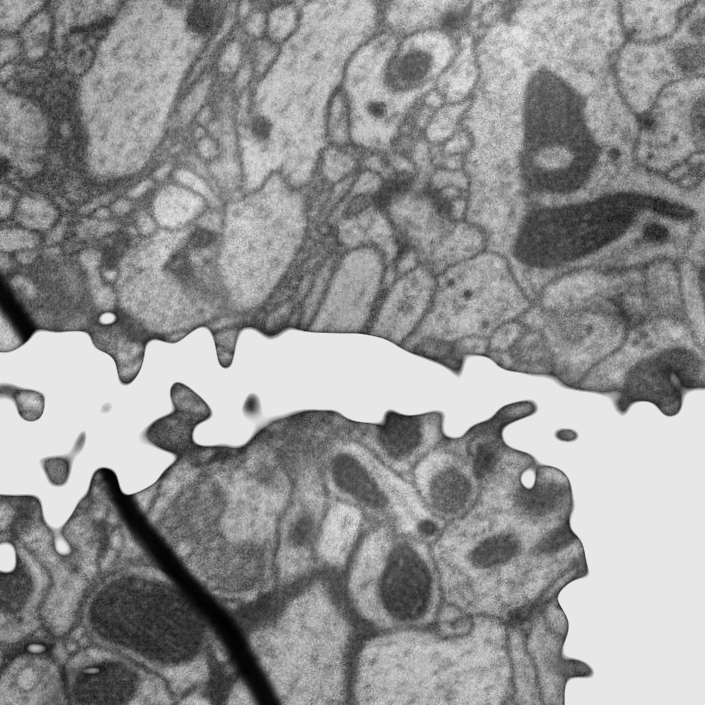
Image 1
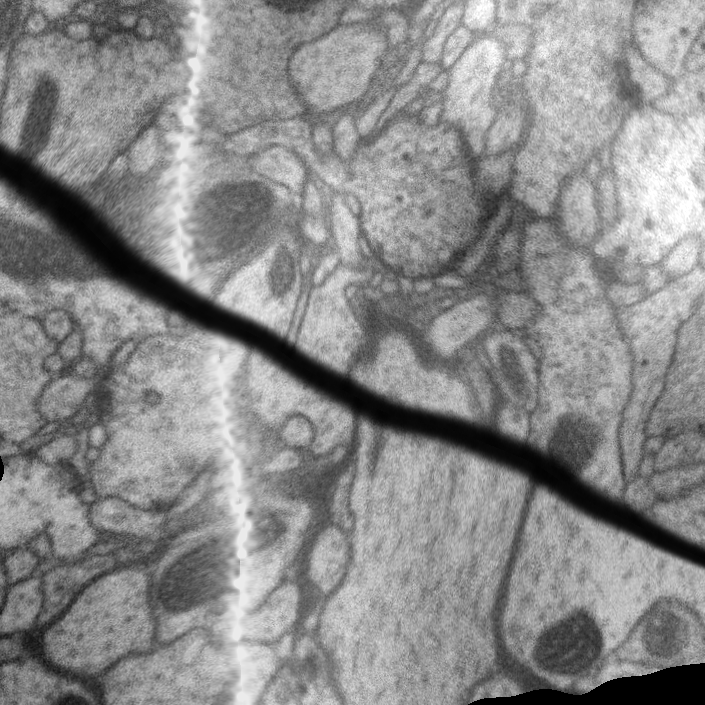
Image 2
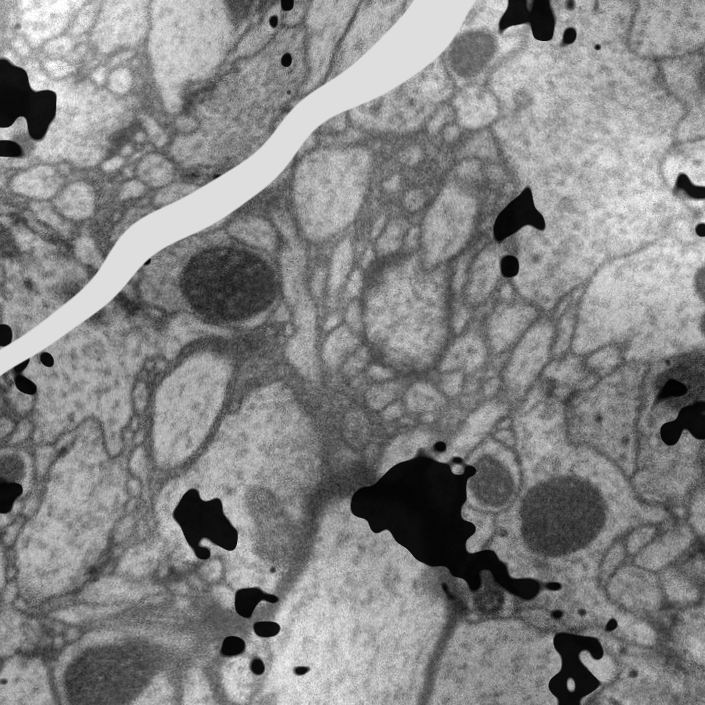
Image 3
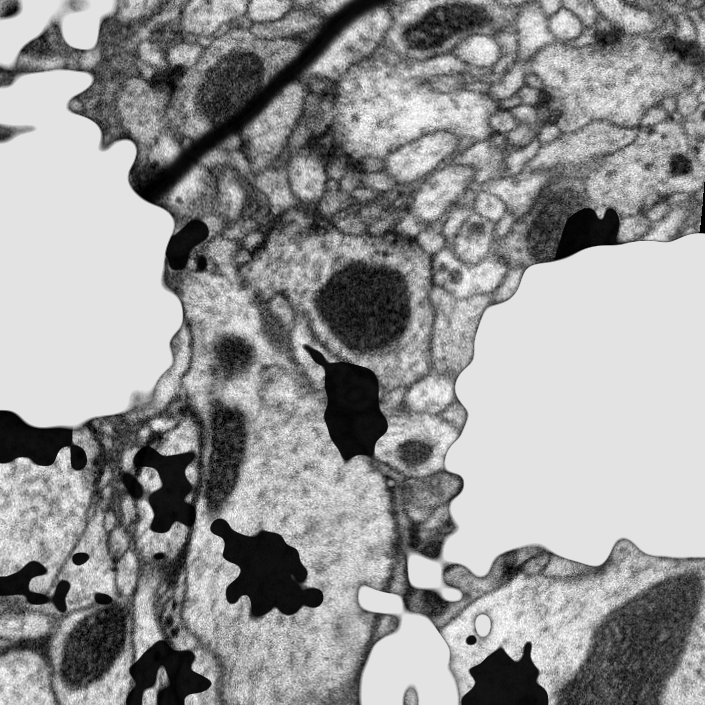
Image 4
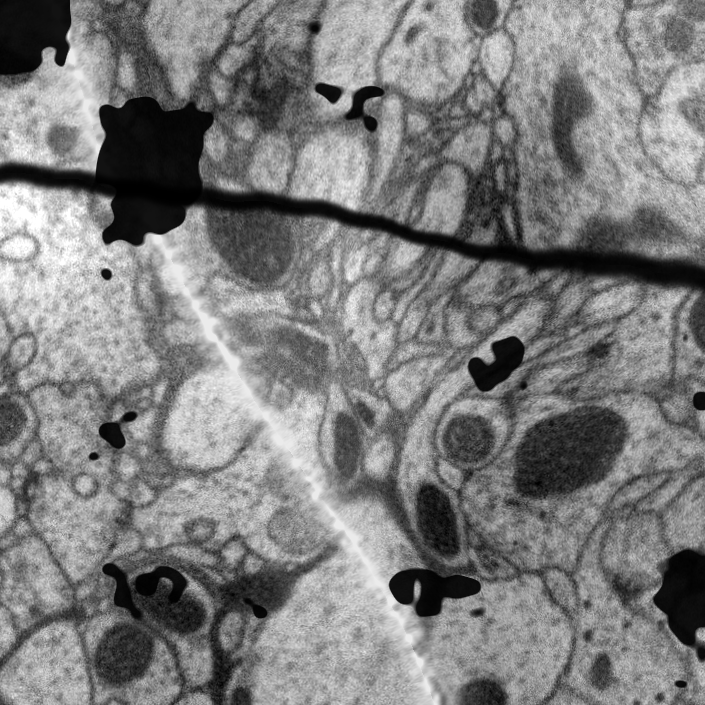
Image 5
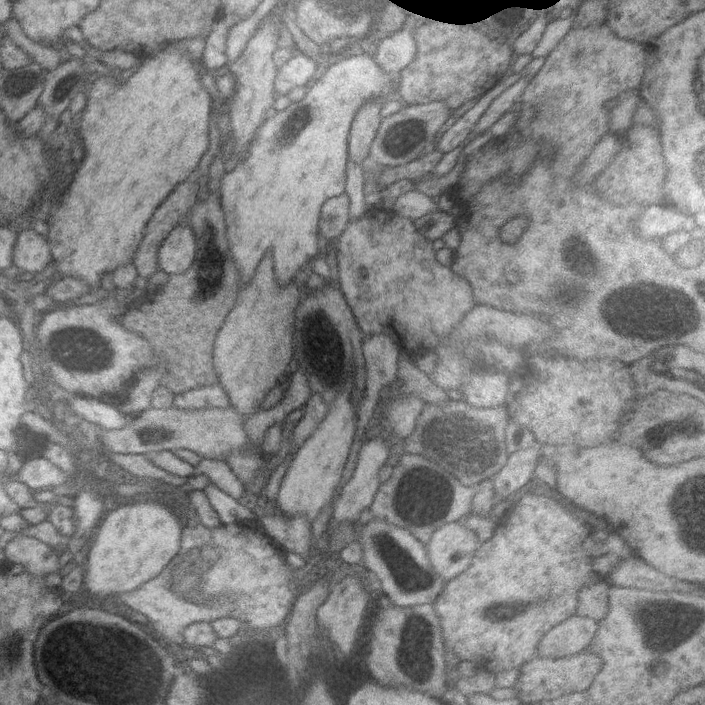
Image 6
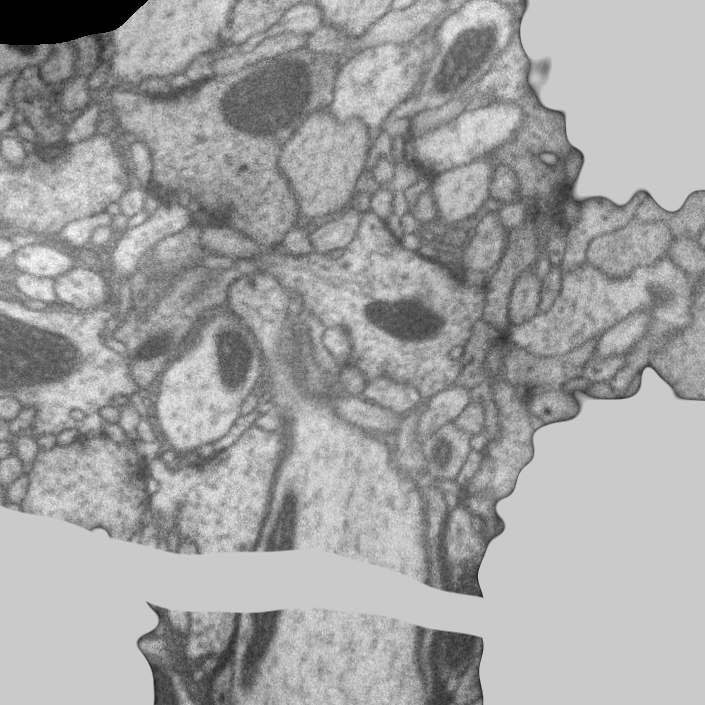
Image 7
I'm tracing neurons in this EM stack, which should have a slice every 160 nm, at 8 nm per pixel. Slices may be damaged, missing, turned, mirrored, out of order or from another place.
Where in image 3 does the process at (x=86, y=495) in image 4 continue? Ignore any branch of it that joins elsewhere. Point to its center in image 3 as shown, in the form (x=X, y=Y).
(x=63, y=545)

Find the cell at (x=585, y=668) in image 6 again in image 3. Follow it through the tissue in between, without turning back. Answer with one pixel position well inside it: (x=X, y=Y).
(x=633, y=588)

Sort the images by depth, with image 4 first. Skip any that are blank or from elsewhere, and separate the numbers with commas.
4, 7, 2, 3, 5, 1, 6

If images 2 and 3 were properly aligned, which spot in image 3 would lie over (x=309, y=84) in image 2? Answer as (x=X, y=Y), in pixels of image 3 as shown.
(x=321, y=169)

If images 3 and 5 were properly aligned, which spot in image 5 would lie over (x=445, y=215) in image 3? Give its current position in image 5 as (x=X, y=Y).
(x=467, y=177)

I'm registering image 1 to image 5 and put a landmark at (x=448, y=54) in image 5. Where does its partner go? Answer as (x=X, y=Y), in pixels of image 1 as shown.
(x=394, y=102)

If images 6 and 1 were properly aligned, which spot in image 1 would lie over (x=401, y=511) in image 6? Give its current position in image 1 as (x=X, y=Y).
(x=376, y=451)

